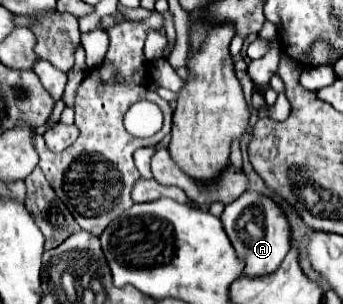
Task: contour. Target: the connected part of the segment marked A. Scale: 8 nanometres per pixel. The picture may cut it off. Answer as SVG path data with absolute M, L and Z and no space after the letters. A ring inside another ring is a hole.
M245 192L237 200L227 204L221 214L221 222L223 222L223 228L231 240L237 256L245 262L243 276L257 278L257 276L273 274L281 266L283 258L287 256L287 252L291 248L289 246L289 224L287 224L285 214L271 198L265 198L257 192ZM257 216L263 216L261 228L257 226Z

